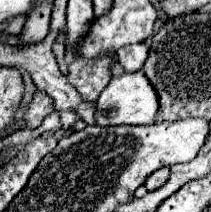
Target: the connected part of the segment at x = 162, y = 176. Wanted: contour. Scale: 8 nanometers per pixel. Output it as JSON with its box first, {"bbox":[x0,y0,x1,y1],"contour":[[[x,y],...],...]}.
{"bbox":[144,167,170,191],"contour":[[[164,167],[164,169],[158,169],[156,173],[152,173],[152,175],[146,179],[144,187],[146,187],[148,191],[154,191],[154,189],[162,187],[162,185],[168,181],[168,175],[170,175],[170,169],[168,169],[168,167]]]}

